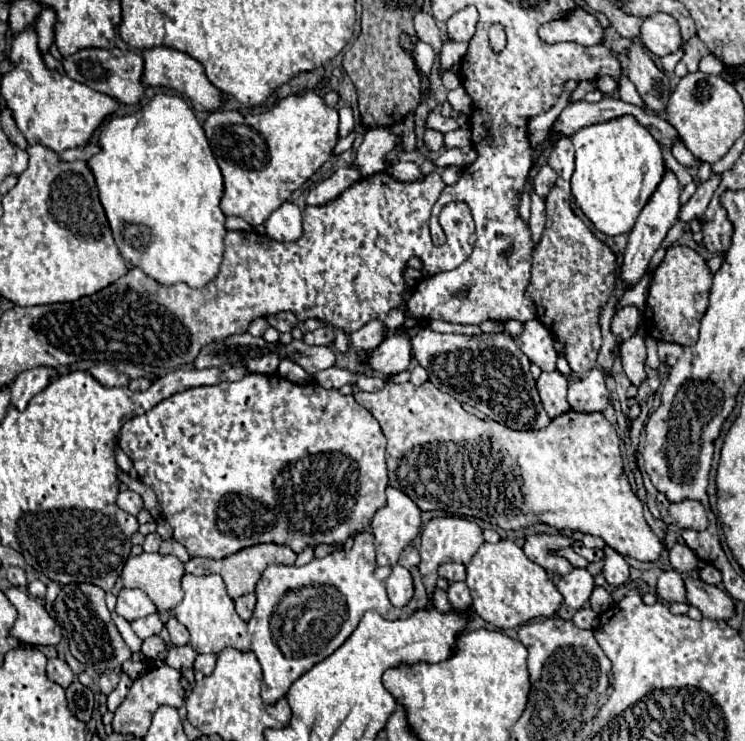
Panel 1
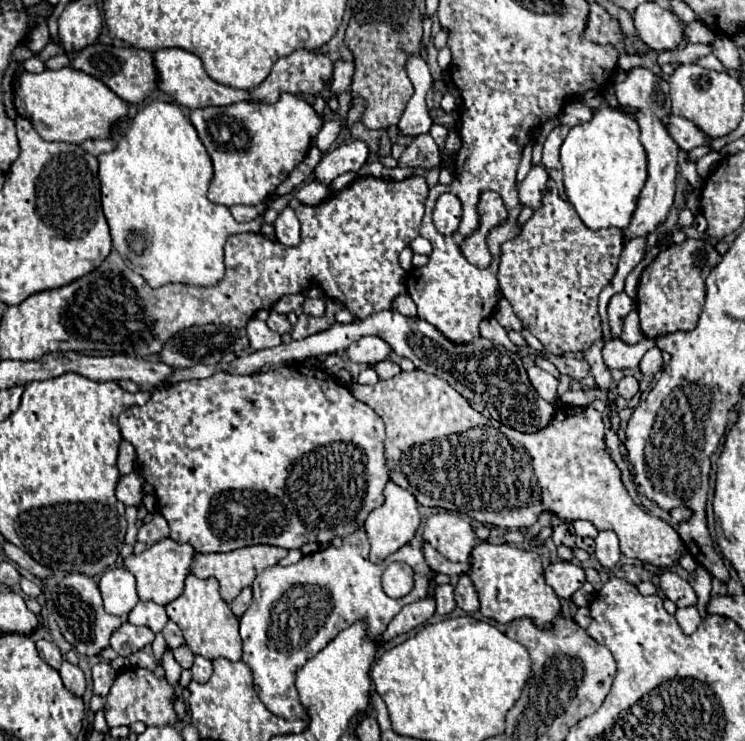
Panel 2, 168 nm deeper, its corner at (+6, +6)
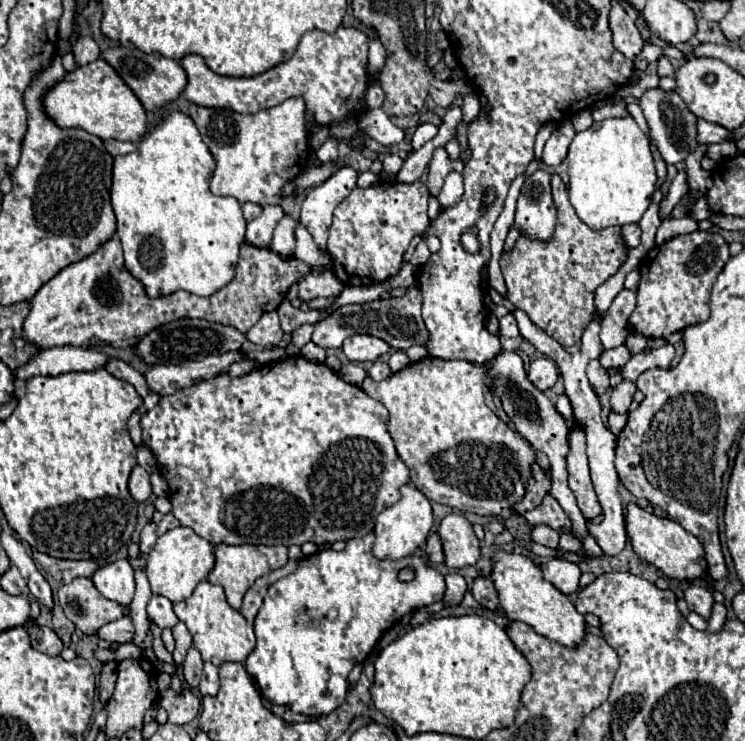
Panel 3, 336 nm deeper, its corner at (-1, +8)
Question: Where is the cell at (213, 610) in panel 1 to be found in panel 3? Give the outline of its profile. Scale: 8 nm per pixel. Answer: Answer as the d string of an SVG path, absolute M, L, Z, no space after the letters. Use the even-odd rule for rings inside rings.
M200 581L188 599L174 605L174 613L178 615L180 621L186 623L188 631L194 637L194 647L200 651L202 659L210 661L216 667L222 663L228 663L228 661L244 663L244 659L256 647L256 637L254 637L252 627L246 623L246 619L240 615L240 611L232 609L226 603L226 595L220 585Z

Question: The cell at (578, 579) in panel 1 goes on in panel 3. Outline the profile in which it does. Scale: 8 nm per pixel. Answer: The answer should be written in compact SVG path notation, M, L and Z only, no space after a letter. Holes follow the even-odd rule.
M550 559L550 561L542 563L540 569L542 569L544 579L550 581L564 595L570 595L570 593L578 591L578 581L580 581L582 571L576 563L562 561L562 559Z

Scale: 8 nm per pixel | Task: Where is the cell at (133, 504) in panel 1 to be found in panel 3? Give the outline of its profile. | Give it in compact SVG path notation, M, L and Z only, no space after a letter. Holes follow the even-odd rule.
M136 465L130 473L130 481L128 481L128 489L132 493L132 497L136 501L148 501L150 495L152 495L152 489L150 489L150 475L140 467Z

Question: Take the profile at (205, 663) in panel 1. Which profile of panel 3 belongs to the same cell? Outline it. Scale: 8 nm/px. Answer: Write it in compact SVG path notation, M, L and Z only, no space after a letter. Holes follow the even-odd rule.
M204 663L204 677L200 681L200 693L202 695L216 695L220 689L220 677L218 677L218 667L212 663Z

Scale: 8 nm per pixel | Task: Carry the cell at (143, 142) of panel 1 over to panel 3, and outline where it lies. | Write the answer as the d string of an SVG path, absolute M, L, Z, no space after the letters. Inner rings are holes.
M180 111L162 119L156 129L138 143L138 151L114 159L110 197L118 219L116 235L122 241L124 267L144 285L150 299L170 295L180 289L200 297L210 297L228 285L236 275L246 221L242 217L242 207L234 197L218 197L210 191L214 167L214 157L202 143L194 121Z

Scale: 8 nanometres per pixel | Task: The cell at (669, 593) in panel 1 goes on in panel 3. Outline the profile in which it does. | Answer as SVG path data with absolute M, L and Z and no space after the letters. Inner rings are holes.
M690 585L686 591L684 591L684 599L688 603L688 607L698 613L700 617L704 617L706 621L710 619L710 613L712 613L712 607L714 607L714 597L712 597L712 591L702 587L702 585Z

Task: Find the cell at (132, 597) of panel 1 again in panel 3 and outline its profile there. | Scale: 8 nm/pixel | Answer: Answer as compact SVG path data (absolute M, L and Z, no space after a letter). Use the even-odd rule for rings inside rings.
M128 559L100 567L90 579L106 599L112 599L124 607L130 605L134 597L134 569Z

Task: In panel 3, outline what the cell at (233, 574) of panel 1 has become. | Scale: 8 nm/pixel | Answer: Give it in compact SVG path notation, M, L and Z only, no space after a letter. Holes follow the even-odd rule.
M220 543L216 545L216 565L212 569L212 573L208 575L208 581L214 585L222 585L226 591L226 599L228 605L232 609L240 609L242 607L242 597L248 591L248 587L262 575L268 575L270 571L286 565L288 561L288 549L284 545L278 547L266 547L266 545L226 545Z

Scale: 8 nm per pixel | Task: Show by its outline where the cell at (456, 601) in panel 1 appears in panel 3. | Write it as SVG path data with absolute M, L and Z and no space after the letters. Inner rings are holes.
M476 579L470 591L476 597L476 601L482 603L484 607L488 607L488 609L498 609L500 607L498 591L496 591L496 587L490 579Z

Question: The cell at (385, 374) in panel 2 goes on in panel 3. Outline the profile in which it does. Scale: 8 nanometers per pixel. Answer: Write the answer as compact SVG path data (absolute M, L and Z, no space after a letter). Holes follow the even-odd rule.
M396 351L396 353L392 353L392 357L390 357L388 363L390 363L390 369L396 373L396 371L404 369L410 363L410 359L408 359L408 355L404 351Z

